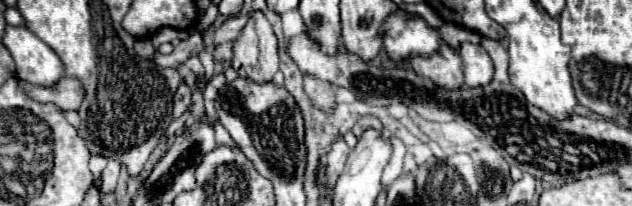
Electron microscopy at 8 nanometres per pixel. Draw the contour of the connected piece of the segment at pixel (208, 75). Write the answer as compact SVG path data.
M204 50L199 54L199 59L205 69L205 83L208 84L214 75L214 58L210 51Z

